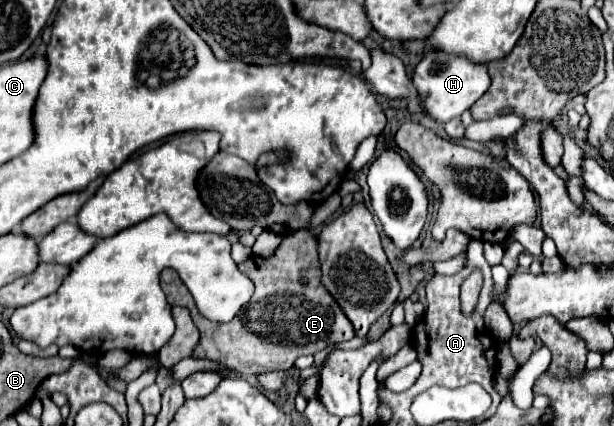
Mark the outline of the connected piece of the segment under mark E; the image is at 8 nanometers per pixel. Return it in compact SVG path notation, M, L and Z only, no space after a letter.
M308 230L286 234L270 258L252 256L238 264L238 268L254 282L256 292L248 306L244 306L230 322L210 322L208 318L202 318L180 276L170 268L162 272L160 284L170 304L186 306L200 330L200 344L196 346L194 356L224 362L236 374L262 374L272 368L290 370L298 356L316 354L336 342L354 338L350 320L334 298L320 286L316 238Z

